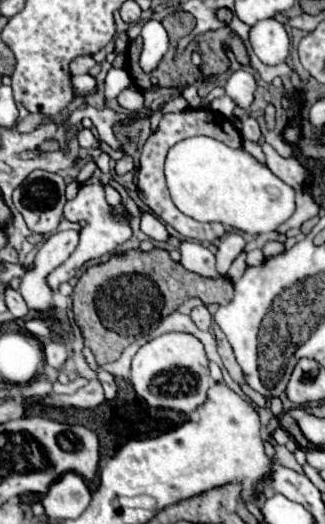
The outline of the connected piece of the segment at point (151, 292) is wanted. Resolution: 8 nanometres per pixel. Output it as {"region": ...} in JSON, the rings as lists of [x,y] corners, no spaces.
{"region":[[[130,249],[104,263],[92,265],[84,271],[72,293],[74,319],[80,325],[82,335],[86,333],[86,345],[94,351],[96,359],[106,359],[106,345],[98,345],[98,327],[114,331],[120,337],[146,335],[190,297],[198,297],[202,303],[228,305],[234,297],[234,287],[226,277],[206,279],[186,271],[180,263],[172,261],[164,249],[152,249],[150,253]]]}

